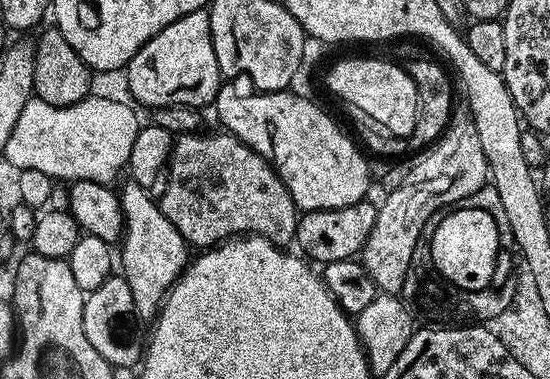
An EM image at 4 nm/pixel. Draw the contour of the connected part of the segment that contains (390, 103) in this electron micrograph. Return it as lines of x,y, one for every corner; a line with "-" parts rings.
341,58
329,70
325,82
337,98
346,102
346,107
367,112
367,116
386,128
412,128
417,124
419,103
415,80
411,80
404,65
384,62
381,58

